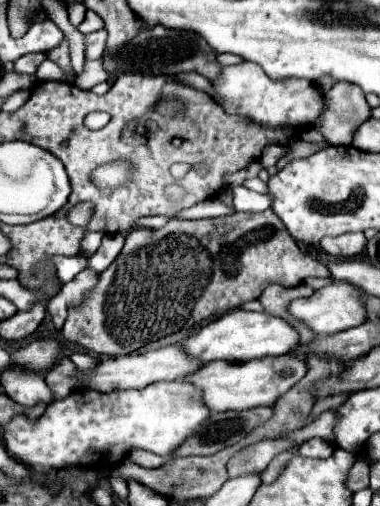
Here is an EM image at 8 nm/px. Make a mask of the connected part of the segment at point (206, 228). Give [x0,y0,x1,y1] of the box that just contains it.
[61,210,330,356]

